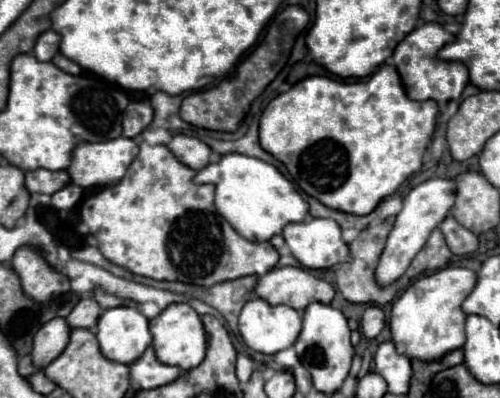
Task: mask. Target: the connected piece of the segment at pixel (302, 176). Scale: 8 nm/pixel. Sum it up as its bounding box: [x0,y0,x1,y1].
[260,66,438,214]

